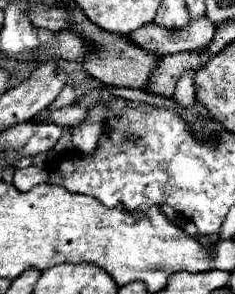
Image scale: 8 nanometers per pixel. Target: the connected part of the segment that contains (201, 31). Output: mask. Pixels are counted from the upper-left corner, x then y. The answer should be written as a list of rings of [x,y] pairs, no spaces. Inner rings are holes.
[[[208,17],[190,21],[190,25],[182,31],[168,31],[154,23],[148,23],[136,29],[136,33],[130,33],[130,39],[136,45],[158,55],[180,53],[180,51],[206,51],[212,43],[212,37],[214,37],[214,25],[208,21]]]

